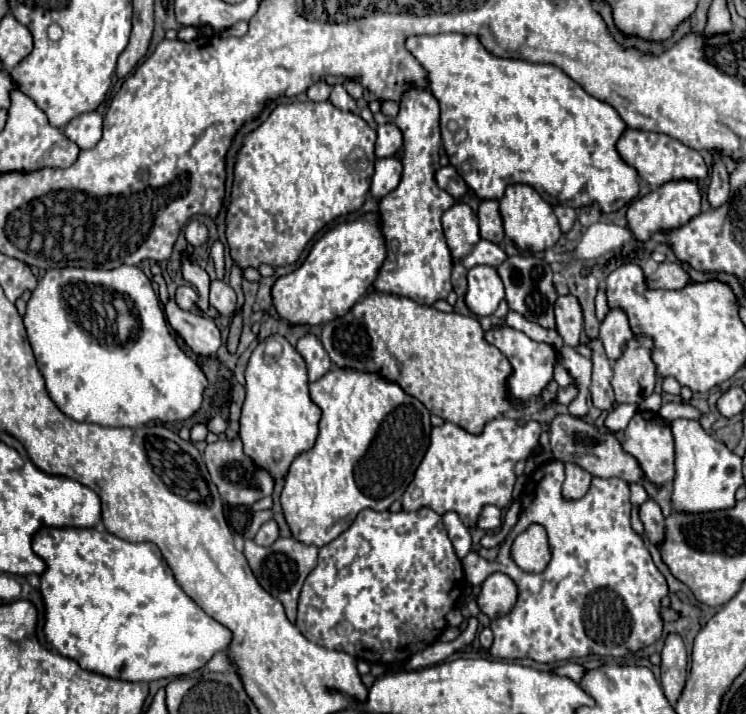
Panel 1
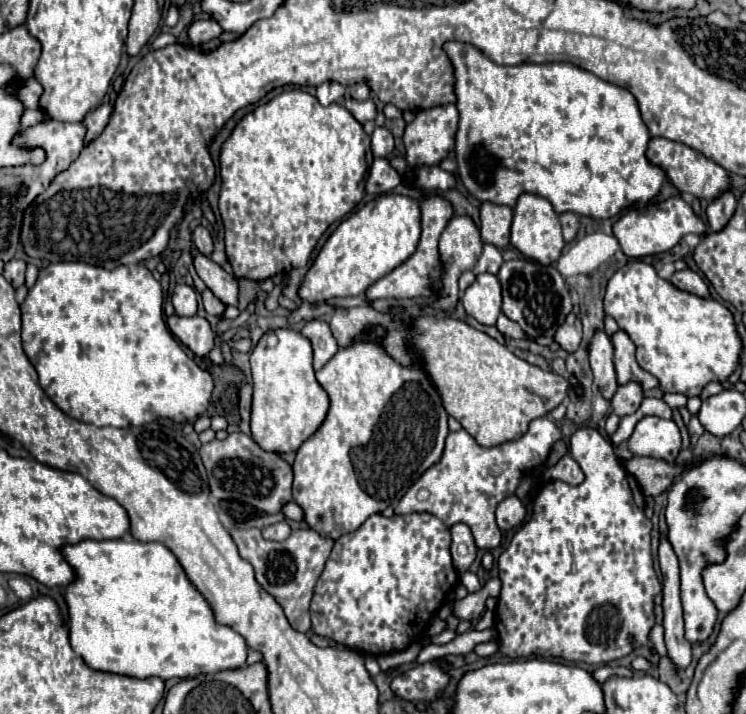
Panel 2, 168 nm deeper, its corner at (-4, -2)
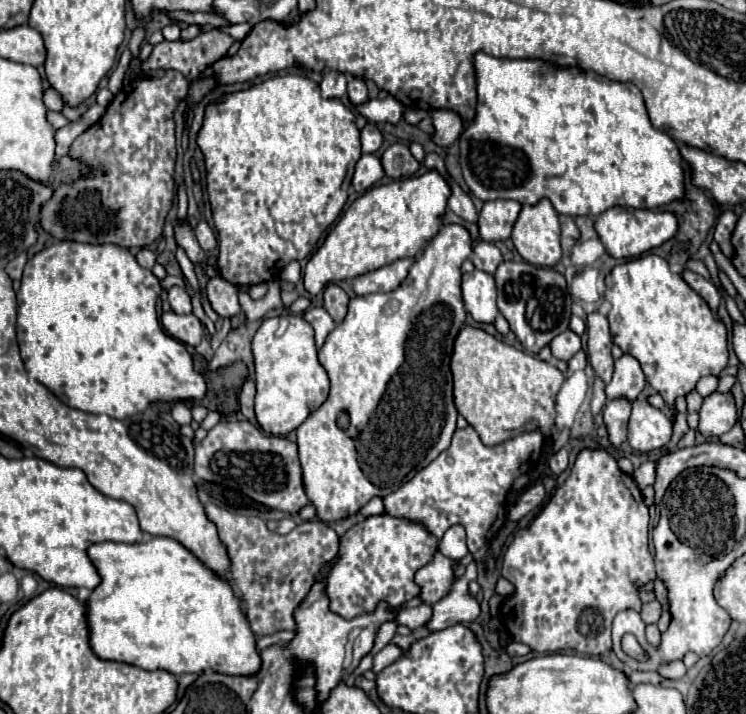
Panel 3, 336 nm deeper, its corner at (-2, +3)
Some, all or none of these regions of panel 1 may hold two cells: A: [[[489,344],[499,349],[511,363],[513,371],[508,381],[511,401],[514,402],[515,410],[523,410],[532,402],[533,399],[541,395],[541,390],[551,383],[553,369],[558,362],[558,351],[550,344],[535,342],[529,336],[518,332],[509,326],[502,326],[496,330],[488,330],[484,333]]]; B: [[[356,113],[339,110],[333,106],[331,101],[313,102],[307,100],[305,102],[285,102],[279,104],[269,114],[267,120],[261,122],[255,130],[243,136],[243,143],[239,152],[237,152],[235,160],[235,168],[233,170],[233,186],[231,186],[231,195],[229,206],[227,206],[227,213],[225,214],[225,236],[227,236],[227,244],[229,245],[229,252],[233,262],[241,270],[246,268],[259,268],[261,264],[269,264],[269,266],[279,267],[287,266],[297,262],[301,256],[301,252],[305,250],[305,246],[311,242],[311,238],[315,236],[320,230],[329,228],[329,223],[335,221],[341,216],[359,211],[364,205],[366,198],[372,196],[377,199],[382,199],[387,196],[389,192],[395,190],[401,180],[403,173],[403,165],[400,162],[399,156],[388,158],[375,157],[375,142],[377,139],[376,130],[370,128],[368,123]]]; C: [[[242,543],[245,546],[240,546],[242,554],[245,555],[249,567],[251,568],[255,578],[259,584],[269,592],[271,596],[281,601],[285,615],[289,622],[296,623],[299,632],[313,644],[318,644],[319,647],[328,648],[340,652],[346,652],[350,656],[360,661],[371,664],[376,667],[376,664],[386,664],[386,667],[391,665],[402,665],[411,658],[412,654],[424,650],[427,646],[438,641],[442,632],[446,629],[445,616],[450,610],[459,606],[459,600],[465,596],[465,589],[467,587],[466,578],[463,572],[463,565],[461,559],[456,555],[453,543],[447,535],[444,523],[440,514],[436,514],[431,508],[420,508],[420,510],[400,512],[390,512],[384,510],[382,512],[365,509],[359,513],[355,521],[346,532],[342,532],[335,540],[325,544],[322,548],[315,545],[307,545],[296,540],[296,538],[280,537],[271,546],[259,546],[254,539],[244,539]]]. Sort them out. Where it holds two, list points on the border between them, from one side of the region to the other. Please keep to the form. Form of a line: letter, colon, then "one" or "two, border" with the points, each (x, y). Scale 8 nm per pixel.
A: one
B: two, border (376, 158), (370, 177), (369, 195)
C: two, border (320, 549), (315, 567), (306, 576), (299, 592), (296, 622)

